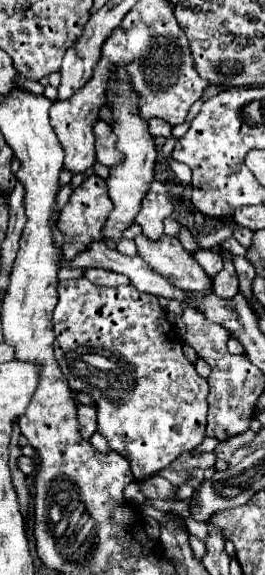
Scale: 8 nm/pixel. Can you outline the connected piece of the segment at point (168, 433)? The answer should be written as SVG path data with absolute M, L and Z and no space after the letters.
M85 278L61 280L59 286L57 286L57 292L59 292L59 302L57 302L55 312L53 312L53 330L55 330L53 348L55 348L55 358L57 358L57 362L59 362L61 370L63 370L63 376L69 382L69 388L75 390L75 392L85 392L85 394L89 394L93 398L95 408L97 408L97 432L107 438L111 450L119 452L121 456L125 456L129 460L133 476L135 478L147 478L147 476L159 472L161 468L167 468L181 452L195 450L207 436L205 428L207 428L207 392L209 392L209 386L207 386L207 380L201 378L195 372L195 366L183 356L183 350L181 350L183 342L181 342L177 330L173 328L173 324L167 320L167 314L161 308L159 300L153 294L135 290L135 286L107 288L107 286L91 284Z

